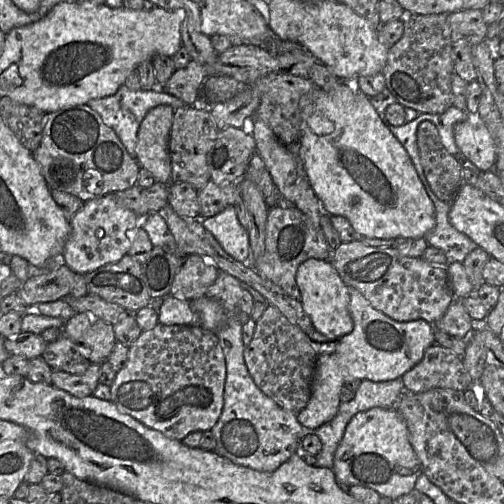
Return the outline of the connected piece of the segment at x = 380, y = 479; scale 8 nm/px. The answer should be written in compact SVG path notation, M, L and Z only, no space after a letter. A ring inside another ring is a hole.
M375 407L357 413L348 423L335 453L333 471L338 483L348 487L368 487L381 497L397 498L414 489L417 478L423 474L423 467L410 443L408 427L403 416L395 409Z

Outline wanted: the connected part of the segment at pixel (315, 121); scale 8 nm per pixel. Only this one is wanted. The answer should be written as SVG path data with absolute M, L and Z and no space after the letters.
M341 82L331 90L314 89L309 94L303 96L299 102L301 115L301 138L295 147L289 147L293 153L302 161L304 171L309 179L310 185L319 199L323 211L328 215L338 215L345 217L354 230L361 237L395 239L398 237L424 238L425 234L435 226L435 207L429 198L416 169L398 139L384 125L379 115L370 103L370 98L361 93L353 82Z

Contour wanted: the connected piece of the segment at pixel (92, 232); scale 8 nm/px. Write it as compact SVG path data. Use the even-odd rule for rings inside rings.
M114 193L84 202L69 222L71 231L64 246L61 262L76 274L87 274L106 264L118 262L125 255L128 255L136 232L141 227L141 222L142 220L134 211L117 201Z

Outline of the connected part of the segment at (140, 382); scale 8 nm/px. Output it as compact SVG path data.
M157 325L142 331L129 347L128 360L111 385L111 401L122 413L166 437L183 440L194 431L211 431L224 406L226 360L217 335L201 325Z

